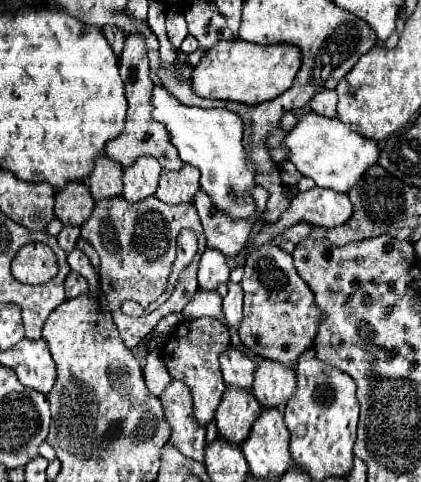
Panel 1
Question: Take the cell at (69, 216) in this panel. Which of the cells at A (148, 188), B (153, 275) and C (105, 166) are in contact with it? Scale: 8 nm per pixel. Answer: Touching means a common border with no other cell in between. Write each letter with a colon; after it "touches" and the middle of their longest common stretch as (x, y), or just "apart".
A: apart
B: touches (91, 214)
C: touches (89, 192)

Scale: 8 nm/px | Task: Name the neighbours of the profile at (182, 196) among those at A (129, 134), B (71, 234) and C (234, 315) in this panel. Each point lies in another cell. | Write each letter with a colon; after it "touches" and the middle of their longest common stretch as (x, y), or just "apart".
A: touches (174, 170)
B: apart
C: apart

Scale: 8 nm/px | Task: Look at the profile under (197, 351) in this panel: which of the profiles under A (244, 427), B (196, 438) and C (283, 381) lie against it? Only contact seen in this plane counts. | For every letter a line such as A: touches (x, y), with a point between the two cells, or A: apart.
A: touches (219, 403)
B: touches (191, 400)
C: apart

